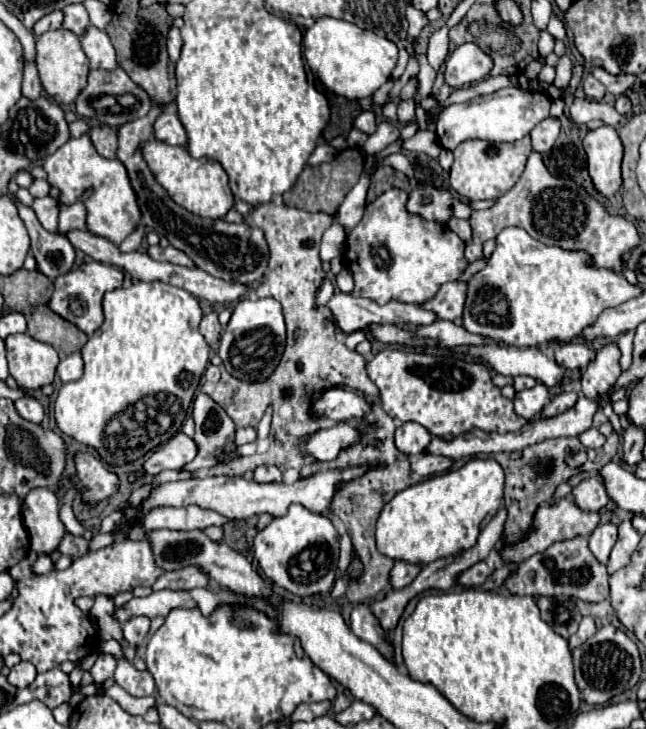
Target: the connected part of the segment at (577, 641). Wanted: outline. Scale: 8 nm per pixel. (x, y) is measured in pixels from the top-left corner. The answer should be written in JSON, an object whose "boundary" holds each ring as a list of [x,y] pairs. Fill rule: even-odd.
{"boundary":[[[582,617],[582,621],[580,621],[580,627],[578,627],[578,631],[568,639],[568,643],[570,643],[570,649],[576,649],[576,647],[580,647],[586,639],[590,639],[592,635],[594,635],[594,631],[596,631],[596,625],[594,625],[594,619],[592,617]]]}

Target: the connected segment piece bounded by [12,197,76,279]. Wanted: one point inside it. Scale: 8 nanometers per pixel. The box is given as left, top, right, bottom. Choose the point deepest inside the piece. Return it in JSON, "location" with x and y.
{"location":[55,256]}

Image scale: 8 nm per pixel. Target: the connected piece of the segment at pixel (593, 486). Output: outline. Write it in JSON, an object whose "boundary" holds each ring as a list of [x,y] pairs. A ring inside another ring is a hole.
{"boundary":[[[592,475],[572,487],[572,501],[582,511],[598,511],[608,503],[608,495],[604,493],[604,485],[600,485],[600,477]]]}

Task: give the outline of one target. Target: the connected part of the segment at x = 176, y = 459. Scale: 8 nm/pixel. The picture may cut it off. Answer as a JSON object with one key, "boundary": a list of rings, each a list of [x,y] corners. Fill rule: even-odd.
{"boundary":[[[176,433],[152,451],[142,465],[142,475],[158,475],[164,469],[180,469],[196,457],[196,443],[184,433]]]}

